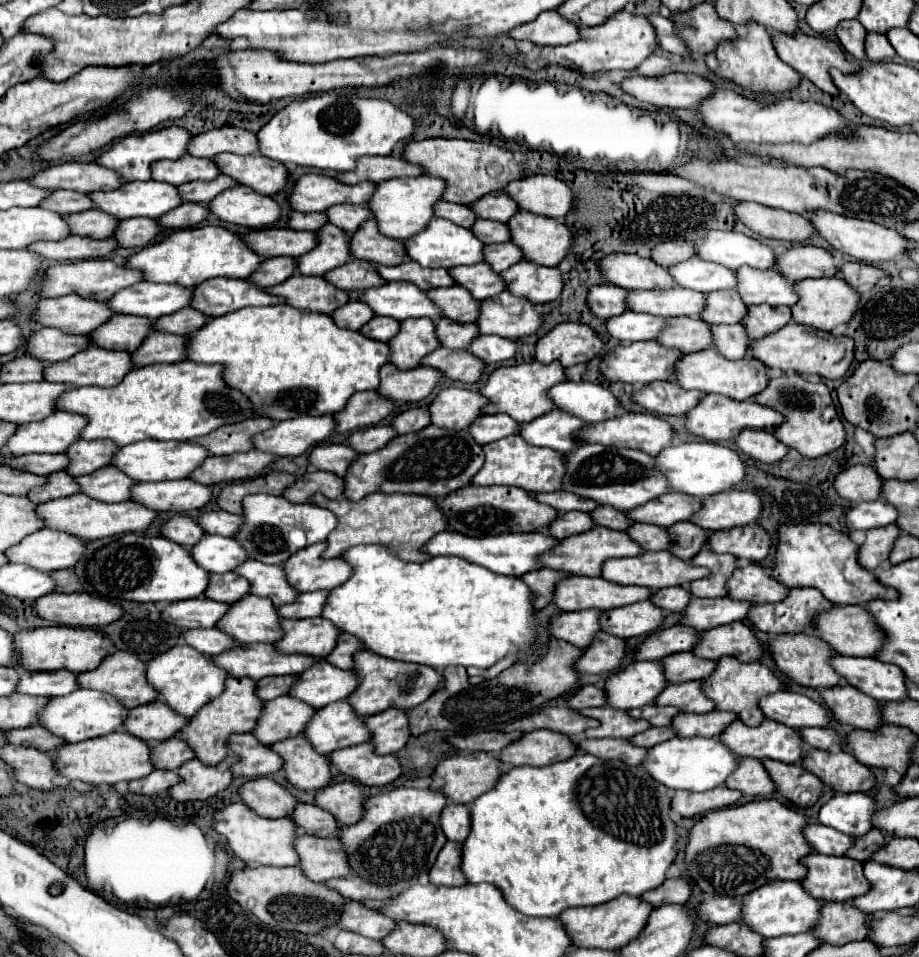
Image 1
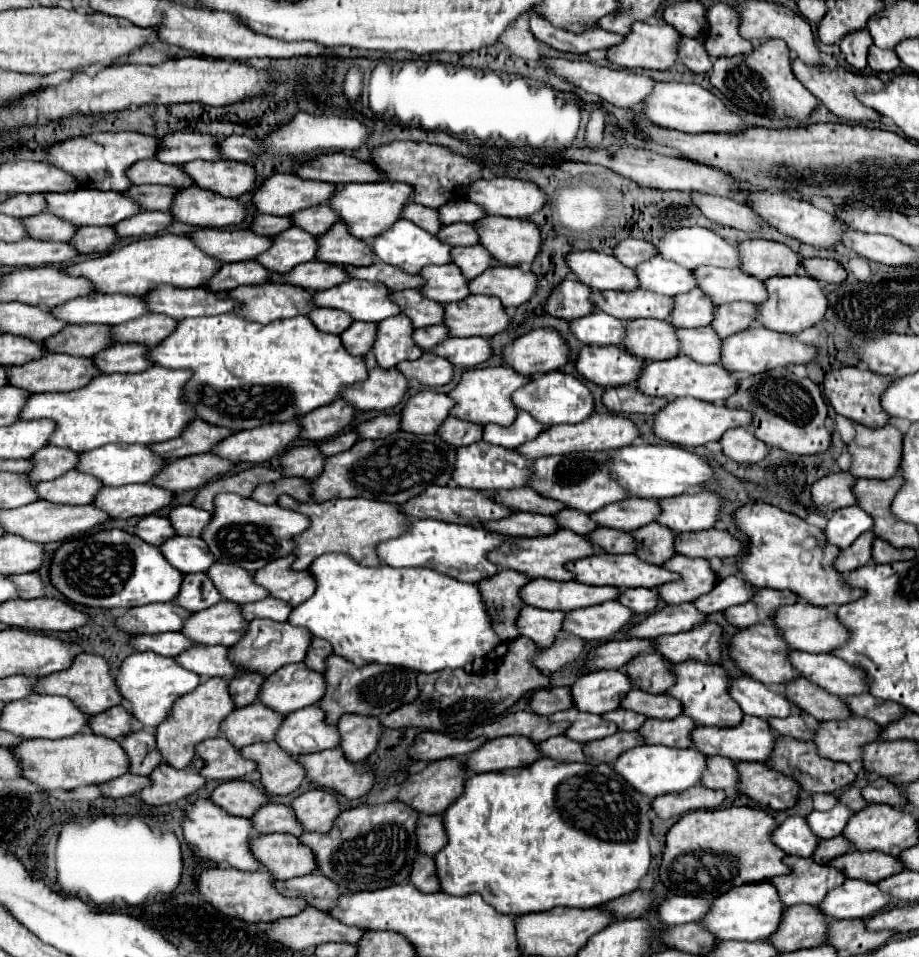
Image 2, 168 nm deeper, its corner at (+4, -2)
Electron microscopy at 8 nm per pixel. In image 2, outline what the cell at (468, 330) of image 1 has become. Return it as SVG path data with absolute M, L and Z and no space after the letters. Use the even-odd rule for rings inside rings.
M437 324L437 326L427 326L427 328L417 328L413 332L413 340L417 342L417 346L421 346L423 350L433 350L435 346L439 346L441 342L445 342L449 338L449 328L445 324Z

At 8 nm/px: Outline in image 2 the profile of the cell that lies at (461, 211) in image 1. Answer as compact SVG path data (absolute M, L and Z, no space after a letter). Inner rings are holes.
M409 202L403 210L403 218L415 222L417 226L429 230L431 234L437 234L441 228L443 228L443 222L437 214L437 210L433 208L427 208L427 206L421 206L421 204L415 204L415 202Z

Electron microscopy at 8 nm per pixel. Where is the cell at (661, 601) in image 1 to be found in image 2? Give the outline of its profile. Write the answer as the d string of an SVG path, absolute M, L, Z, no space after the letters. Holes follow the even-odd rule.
M623 590L619 602L635 610L637 614L651 614L661 606L661 598L655 590Z

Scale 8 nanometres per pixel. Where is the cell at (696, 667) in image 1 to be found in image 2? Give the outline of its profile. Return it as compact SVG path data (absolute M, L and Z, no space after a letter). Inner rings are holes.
M657 652L639 654L625 666L633 686L649 694L663 694L669 690L669 686L673 686L677 676L671 668L673 664Z

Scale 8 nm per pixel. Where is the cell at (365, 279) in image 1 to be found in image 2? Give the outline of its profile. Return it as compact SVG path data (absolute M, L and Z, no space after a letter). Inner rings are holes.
M317 260L315 262L305 262L285 276L275 276L275 280L279 280L279 282L289 282L289 284L301 286L301 288L311 290L311 292L329 290L329 288L339 286L341 282L345 282L349 278L351 276L345 272L343 266L317 262Z

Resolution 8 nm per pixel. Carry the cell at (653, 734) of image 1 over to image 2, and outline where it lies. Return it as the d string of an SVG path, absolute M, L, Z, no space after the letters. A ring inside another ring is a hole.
M617 732L609 738L593 740L585 744L585 754L589 756L589 764L593 762L613 762L619 754L625 750L631 750L633 746L641 746L645 740L637 732Z

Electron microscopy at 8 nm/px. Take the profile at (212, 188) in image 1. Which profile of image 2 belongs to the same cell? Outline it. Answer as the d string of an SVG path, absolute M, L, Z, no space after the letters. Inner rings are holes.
M131 186L125 194L135 198L143 210L169 210L179 188L173 186Z

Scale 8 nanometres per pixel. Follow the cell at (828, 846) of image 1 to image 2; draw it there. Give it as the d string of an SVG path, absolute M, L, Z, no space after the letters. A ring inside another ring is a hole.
M791 816L773 832L773 842L787 854L809 858L813 856L813 850L817 848L817 842L821 842L821 838L817 838L809 830L805 818Z

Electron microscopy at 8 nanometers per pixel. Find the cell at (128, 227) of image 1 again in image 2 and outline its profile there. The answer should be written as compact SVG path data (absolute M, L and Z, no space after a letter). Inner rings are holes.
M85 226L71 240L71 244L79 250L79 254L99 254L109 250L117 242L119 242L119 236L113 226L101 226L101 228Z

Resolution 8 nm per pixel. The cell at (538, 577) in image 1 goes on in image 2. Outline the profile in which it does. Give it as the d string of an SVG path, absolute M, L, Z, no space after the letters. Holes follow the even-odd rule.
M501 570L493 578L485 578L479 582L483 600L489 606L489 614L493 618L495 632L505 640L511 642L519 636L517 618L521 608L525 606L521 598L521 588L529 582L529 578L515 570Z

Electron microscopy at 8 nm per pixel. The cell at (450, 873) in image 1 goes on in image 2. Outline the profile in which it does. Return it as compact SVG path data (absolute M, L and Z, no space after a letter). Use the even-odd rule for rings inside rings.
M421 854L417 858L417 862L413 864L413 872L411 872L411 882L423 890L423 892L437 892L441 890L439 886L439 876L437 876L437 868L433 864L433 856Z

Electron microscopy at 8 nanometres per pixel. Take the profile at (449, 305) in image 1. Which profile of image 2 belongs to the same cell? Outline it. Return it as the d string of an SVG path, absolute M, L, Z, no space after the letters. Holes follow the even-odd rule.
M401 290L393 292L391 296L403 308L403 314L411 318L415 328L445 322L445 306L425 298L419 290Z

